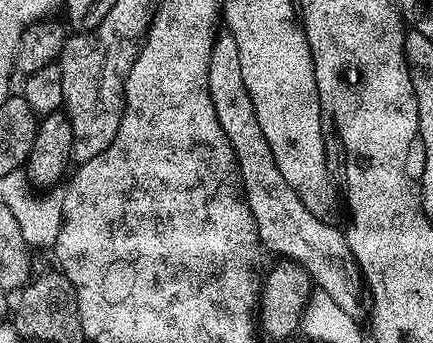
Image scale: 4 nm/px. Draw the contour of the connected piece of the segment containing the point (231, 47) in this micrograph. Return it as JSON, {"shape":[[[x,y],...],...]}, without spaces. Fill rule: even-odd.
{"shape":[[[218,34],[208,64],[208,94],[216,109],[216,119],[234,151],[238,163],[238,177],[242,179],[242,193],[246,196],[248,210],[256,222],[258,242],[263,249],[275,252],[275,257],[293,260],[309,274],[313,287],[328,294],[344,314],[361,321],[362,307],[368,304],[366,279],[358,263],[354,261],[352,250],[341,227],[333,228],[333,223],[316,218],[300,202],[296,190],[288,186],[284,174],[280,174],[279,157],[275,145],[264,138],[256,110],[252,110],[252,98],[248,98],[248,86],[244,86],[244,74],[240,70],[240,50],[236,50],[236,38],[229,34]]]}

